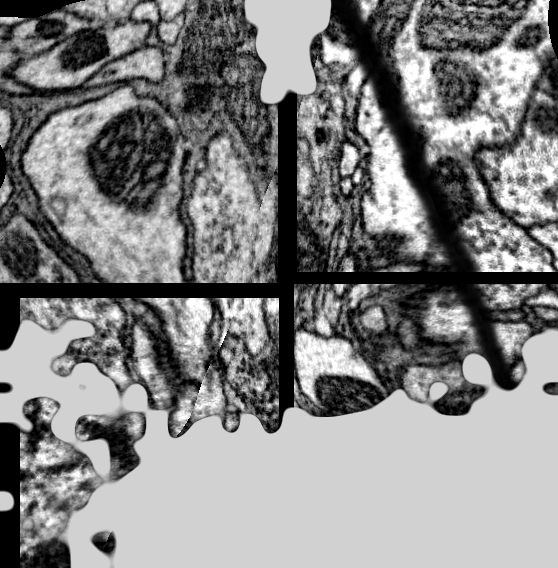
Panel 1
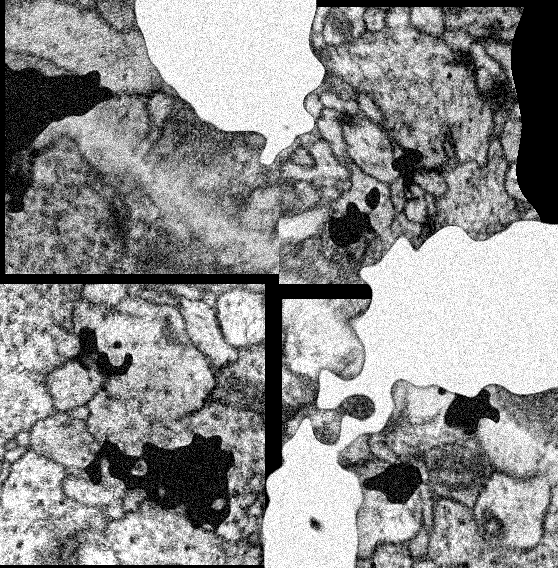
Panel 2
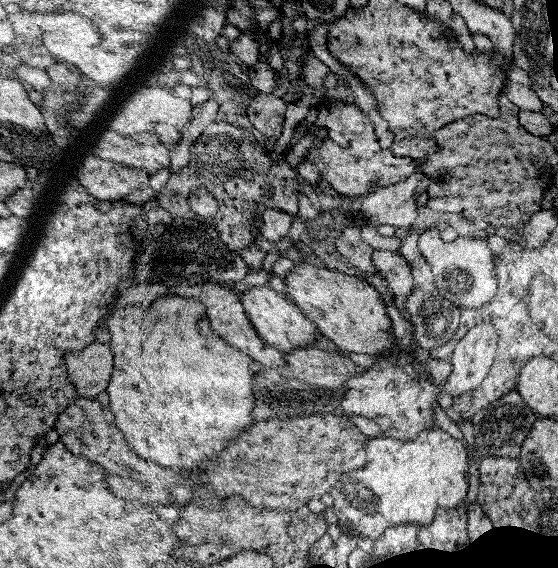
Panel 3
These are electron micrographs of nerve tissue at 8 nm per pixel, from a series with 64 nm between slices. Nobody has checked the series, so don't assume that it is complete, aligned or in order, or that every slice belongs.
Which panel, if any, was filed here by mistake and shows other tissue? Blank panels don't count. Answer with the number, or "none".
1

